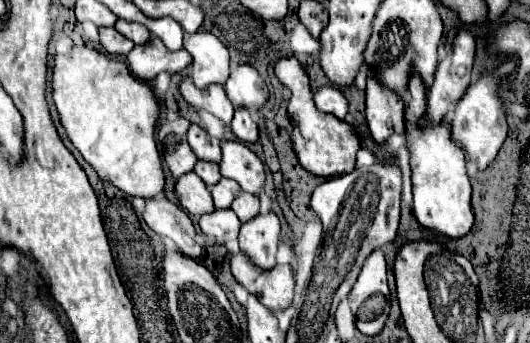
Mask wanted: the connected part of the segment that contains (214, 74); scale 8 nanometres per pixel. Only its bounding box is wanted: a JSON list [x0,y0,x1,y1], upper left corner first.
[184,32,230,88]

